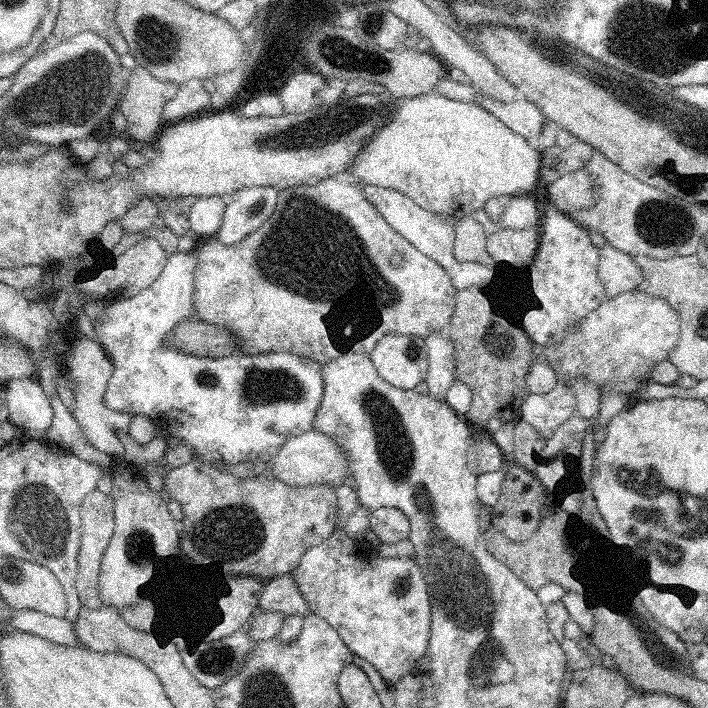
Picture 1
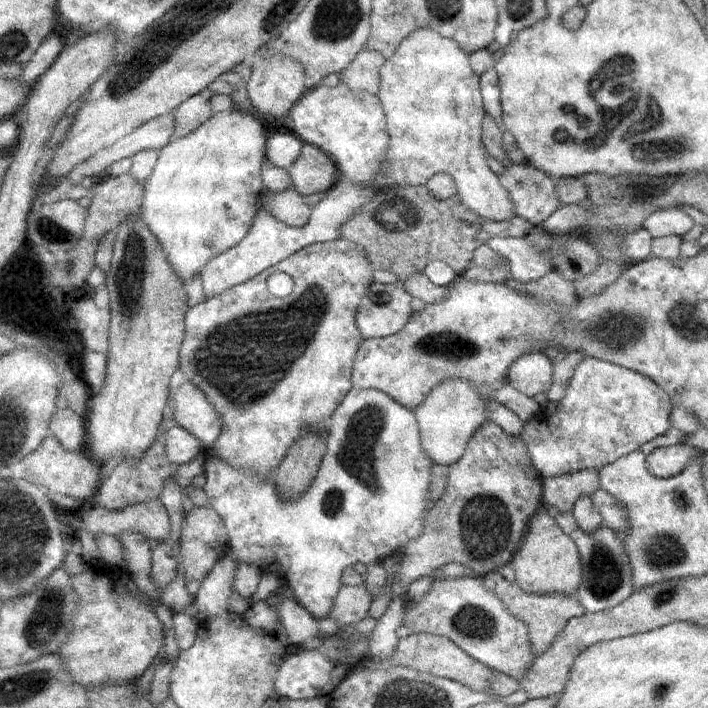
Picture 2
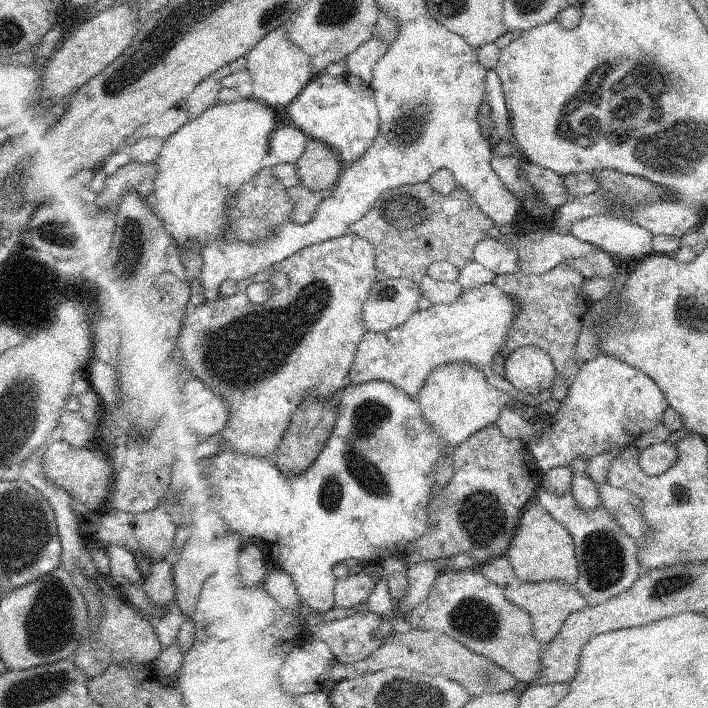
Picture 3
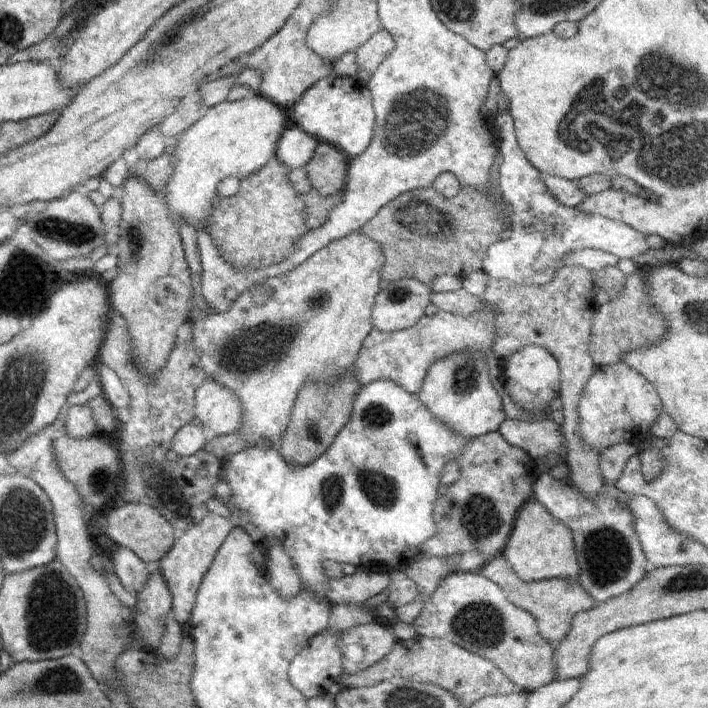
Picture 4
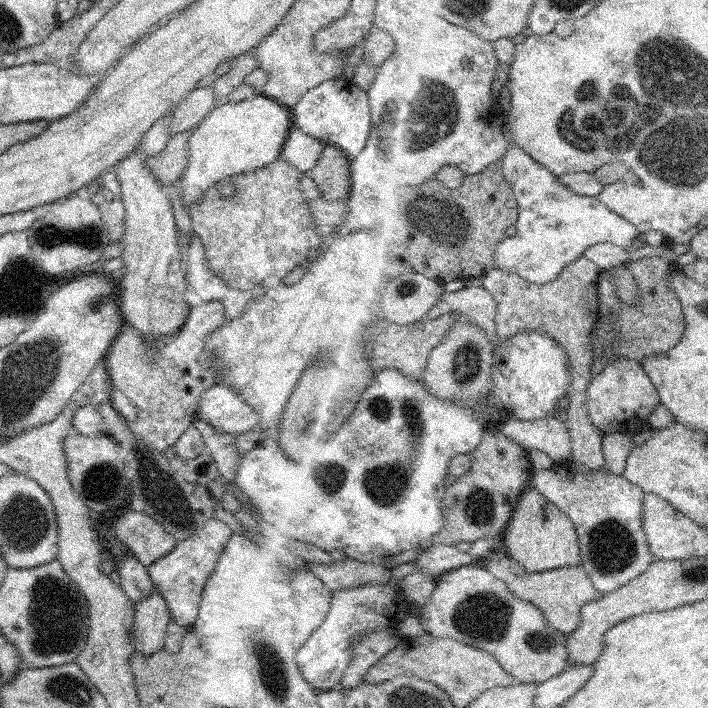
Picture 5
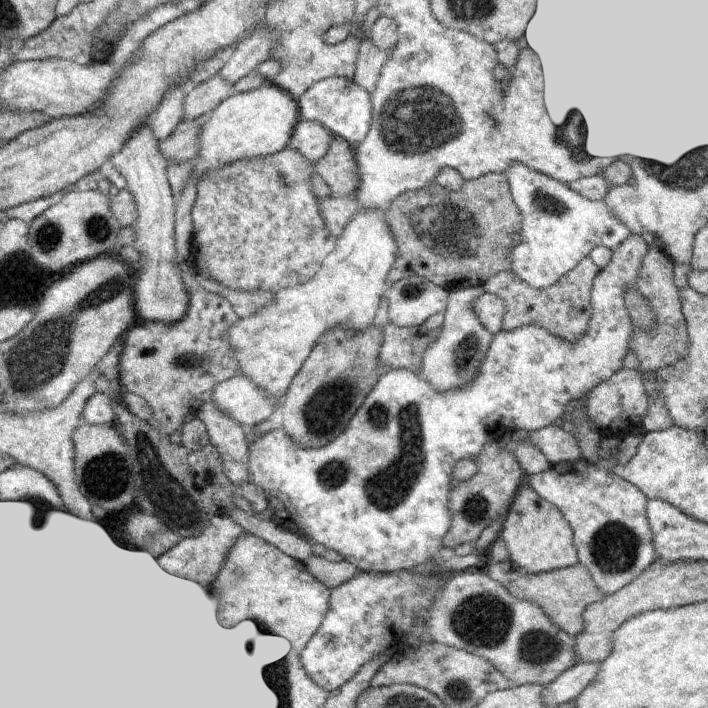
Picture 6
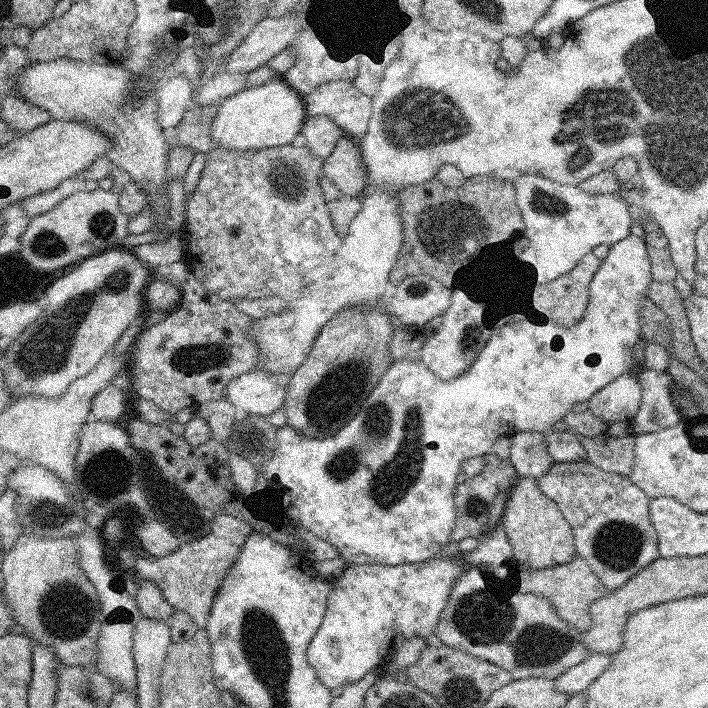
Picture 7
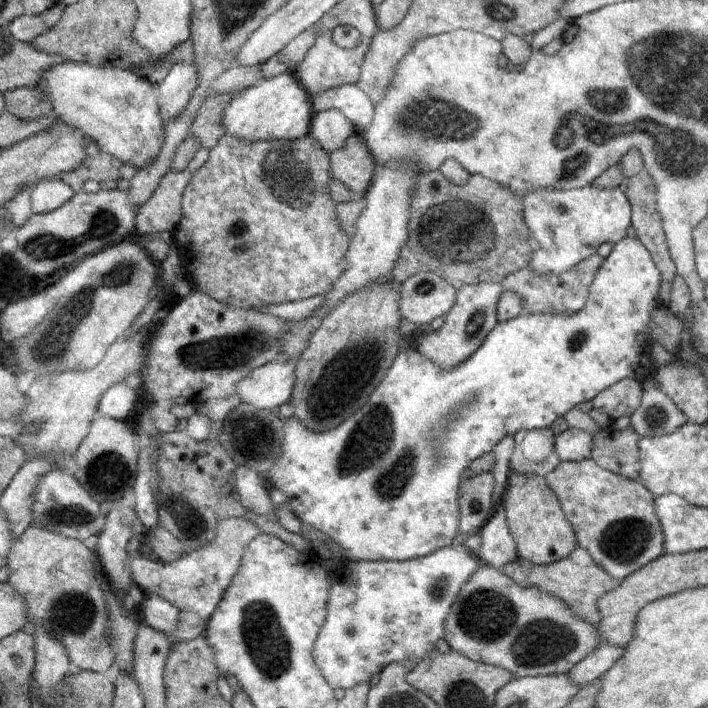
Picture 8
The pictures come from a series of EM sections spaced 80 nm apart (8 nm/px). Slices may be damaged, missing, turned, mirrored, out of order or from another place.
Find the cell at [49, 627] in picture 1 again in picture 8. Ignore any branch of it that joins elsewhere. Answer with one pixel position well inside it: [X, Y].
[592, 669]

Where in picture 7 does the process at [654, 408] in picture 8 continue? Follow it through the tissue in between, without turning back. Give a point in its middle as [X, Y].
[657, 413]

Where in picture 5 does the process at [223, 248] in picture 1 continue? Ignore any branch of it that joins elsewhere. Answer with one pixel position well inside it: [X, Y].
[330, 313]

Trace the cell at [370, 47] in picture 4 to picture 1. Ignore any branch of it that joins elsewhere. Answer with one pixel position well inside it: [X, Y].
[617, 274]

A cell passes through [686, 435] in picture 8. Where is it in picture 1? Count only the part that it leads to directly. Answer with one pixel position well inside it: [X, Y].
[284, 698]

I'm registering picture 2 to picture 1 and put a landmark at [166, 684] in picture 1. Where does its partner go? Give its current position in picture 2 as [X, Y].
[607, 637]

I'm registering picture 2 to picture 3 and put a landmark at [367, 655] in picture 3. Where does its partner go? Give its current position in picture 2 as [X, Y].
[369, 659]

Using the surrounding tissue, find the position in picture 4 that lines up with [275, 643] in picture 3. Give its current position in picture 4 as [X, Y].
[278, 647]

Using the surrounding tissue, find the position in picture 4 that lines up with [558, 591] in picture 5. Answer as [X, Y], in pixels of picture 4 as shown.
[556, 596]

